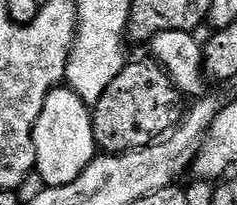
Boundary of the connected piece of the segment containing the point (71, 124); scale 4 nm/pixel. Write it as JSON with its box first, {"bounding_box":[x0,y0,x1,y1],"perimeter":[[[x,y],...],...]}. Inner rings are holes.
{"bounding_box":[32,87,98,186],"perimeter":[[[57,87],[50,91],[32,128],[32,148],[38,160],[38,174],[45,186],[74,183],[82,171],[98,156],[96,136],[92,130],[89,106],[71,87]]]}

